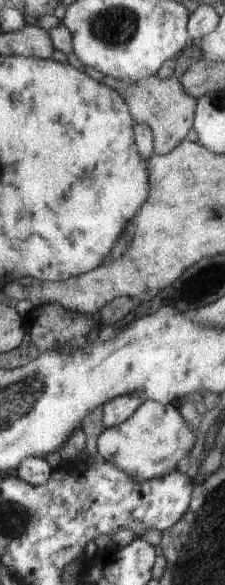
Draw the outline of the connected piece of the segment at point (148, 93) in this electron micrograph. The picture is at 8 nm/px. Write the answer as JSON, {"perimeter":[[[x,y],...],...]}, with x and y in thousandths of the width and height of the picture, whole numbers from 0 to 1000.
{"perimeter":[[[471,130],[471,147],[498,149],[573,181],[573,191],[591,197],[596,209],[649,212],[676,222],[680,256],[689,263],[738,265],[787,255],[827,232],[827,226],[853,219],[862,205],[862,185],[871,171],[800,147],[782,132],[711,137],[702,130],[649,133],[640,138],[578,144],[551,137],[516,137],[498,130]]]}

